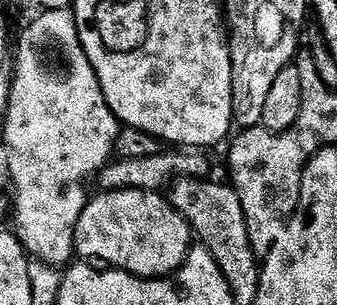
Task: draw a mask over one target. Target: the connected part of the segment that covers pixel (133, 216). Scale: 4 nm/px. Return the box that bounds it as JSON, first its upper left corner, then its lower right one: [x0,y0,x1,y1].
[74,191,192,279]

